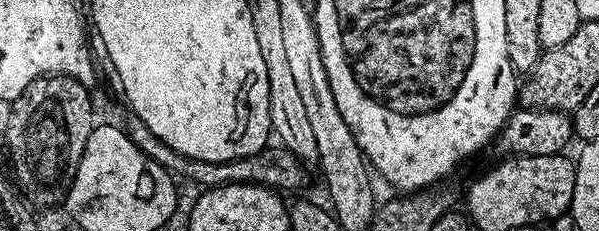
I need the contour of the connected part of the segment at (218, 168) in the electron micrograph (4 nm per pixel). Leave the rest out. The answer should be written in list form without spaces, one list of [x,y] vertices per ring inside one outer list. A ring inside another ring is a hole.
[[[132,118],[130,122],[131,124],[126,124],[125,127],[127,134],[150,159],[155,160],[172,176],[178,177],[180,180],[182,180],[181,178],[192,179],[193,182],[200,183],[203,186],[200,188],[203,189],[228,185],[266,185],[274,187],[280,192],[288,193],[287,191],[297,190],[307,179],[306,173],[303,172],[306,170],[301,166],[296,155],[289,153],[281,145],[268,145],[263,150],[253,153],[249,157],[241,157],[237,161],[206,163],[205,161],[190,159],[173,149],[169,149],[169,145],[165,145],[157,137],[153,137],[153,133],[149,133],[149,129],[141,120]]]

